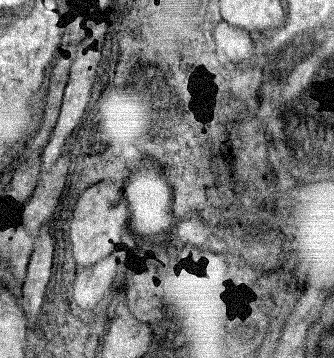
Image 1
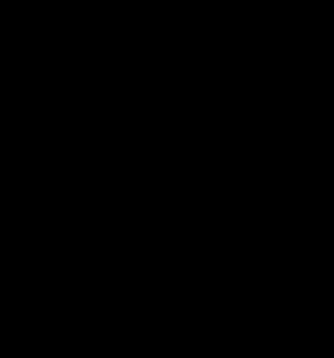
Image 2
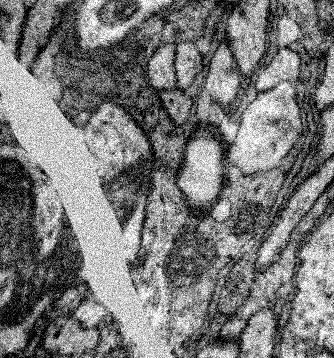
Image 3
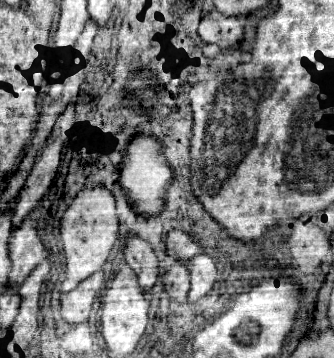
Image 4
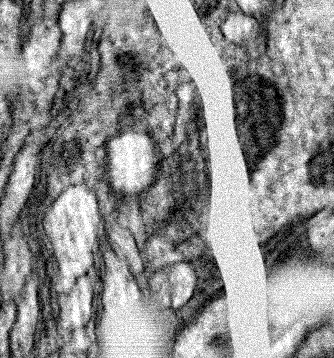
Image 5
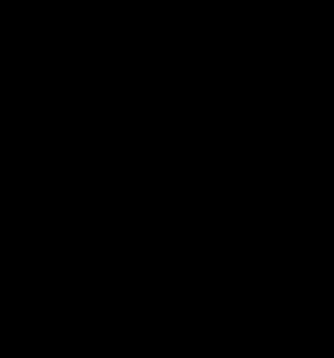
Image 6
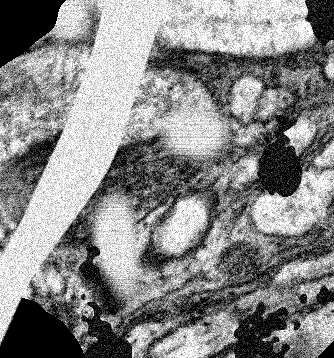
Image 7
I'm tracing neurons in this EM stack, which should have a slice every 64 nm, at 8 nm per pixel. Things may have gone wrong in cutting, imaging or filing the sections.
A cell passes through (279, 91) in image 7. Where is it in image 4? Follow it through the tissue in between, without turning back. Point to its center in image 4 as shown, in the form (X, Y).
(176, 282)

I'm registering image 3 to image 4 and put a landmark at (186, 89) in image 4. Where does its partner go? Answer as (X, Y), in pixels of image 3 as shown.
(145, 257)

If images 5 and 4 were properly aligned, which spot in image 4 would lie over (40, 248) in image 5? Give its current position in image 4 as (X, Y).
(46, 252)

